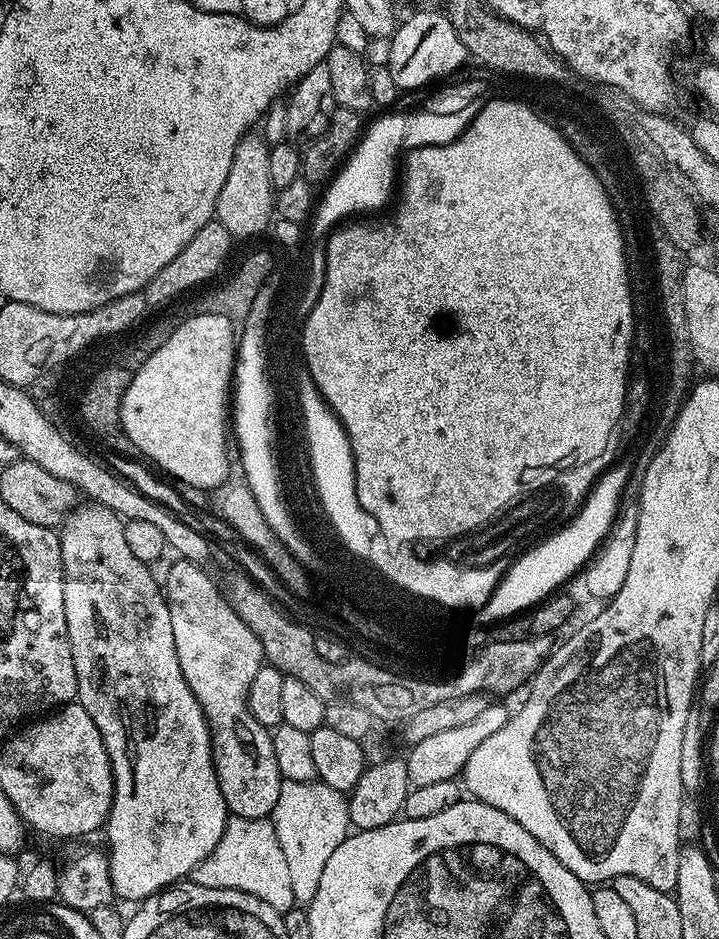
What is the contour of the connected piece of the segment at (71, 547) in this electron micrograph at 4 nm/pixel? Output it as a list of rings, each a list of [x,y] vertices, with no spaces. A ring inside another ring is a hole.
[[[84,502],[72,509],[59,529],[60,545],[62,546],[62,566],[64,567],[64,601],[66,602],[66,626],[70,638],[70,650],[74,658],[73,673],[78,678],[75,695],[78,703],[94,718],[94,726],[102,734],[102,742],[108,751],[112,763],[112,777],[114,778],[114,794],[106,825],[108,832],[108,870],[112,879],[112,891],[124,900],[143,902],[163,888],[171,888],[173,884],[191,877],[192,871],[218,845],[223,830],[230,817],[229,801],[222,798],[222,790],[218,786],[218,774],[214,770],[212,761],[212,735],[204,717],[202,706],[198,698],[194,698],[194,690],[186,686],[186,678],[182,678],[182,666],[178,666],[178,650],[174,650],[174,629],[170,627],[170,610],[168,599],[162,591],[162,585],[154,582],[149,565],[143,564],[130,550],[124,533],[125,521],[109,508],[95,502]]]

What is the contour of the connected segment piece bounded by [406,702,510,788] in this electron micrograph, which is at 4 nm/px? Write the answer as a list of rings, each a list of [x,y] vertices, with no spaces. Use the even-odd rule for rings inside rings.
[[[490,702],[486,710],[482,710],[470,722],[465,722],[462,726],[454,726],[451,730],[442,730],[439,734],[433,734],[431,738],[411,745],[407,749],[406,759],[412,787],[430,786],[434,782],[457,779],[463,773],[470,754],[474,754],[474,750],[478,750],[478,746],[482,746],[482,742],[486,742],[490,734],[502,730],[502,726],[506,726],[509,715],[510,708],[506,705]]]

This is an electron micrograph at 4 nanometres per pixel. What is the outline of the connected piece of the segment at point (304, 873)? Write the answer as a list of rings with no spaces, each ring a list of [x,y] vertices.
[[[281,780],[272,806],[270,819],[287,861],[295,903],[306,906],[314,894],[318,894],[318,881],[322,879],[322,870],[326,870],[330,854],[334,854],[334,850],[338,850],[338,846],[342,846],[344,839],[350,835],[347,795],[338,790],[330,790],[330,786],[316,780]]]

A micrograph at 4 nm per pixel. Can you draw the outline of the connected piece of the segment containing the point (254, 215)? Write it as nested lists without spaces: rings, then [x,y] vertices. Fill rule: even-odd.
[[[249,134],[238,142],[238,150],[234,150],[234,162],[230,162],[230,174],[226,174],[226,186],[222,186],[222,194],[218,194],[215,219],[233,238],[240,236],[256,236],[259,232],[266,233],[274,220],[274,189],[270,182],[270,145],[264,141],[263,135]]]

